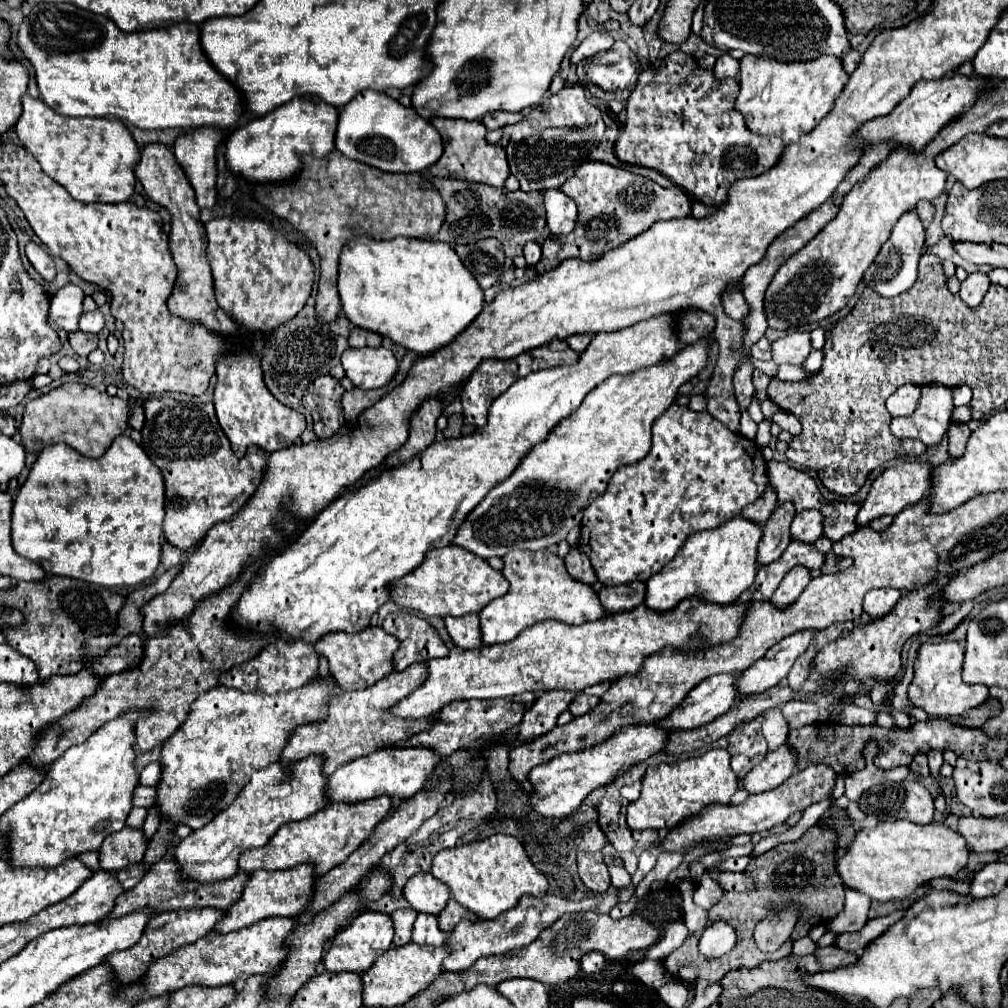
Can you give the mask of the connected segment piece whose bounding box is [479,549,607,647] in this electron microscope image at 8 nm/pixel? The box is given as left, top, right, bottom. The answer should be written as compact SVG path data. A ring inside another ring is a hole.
M511 551L503 557L505 567L503 575L509 581L509 591L503 597L493 599L479 613L481 623L481 643L491 647L495 643L505 643L515 639L523 629L541 623L545 619L555 619L567 625L581 625L585 621L595 621L607 615L599 603L597 593L575 579L565 571L563 559L547 551Z

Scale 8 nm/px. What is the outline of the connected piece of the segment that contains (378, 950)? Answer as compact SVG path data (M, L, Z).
M363 911L351 921L351 927L347 925L341 933L335 935L331 941L327 953L323 955L323 965L331 973L341 973L341 971L353 971L353 973L363 973L367 971L379 955L383 955L393 941L393 921L387 913L379 911Z

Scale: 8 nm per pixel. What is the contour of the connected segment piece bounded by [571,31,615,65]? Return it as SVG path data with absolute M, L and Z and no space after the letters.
M593 31L593 33L573 51L571 63L577 65L577 63L581 63L583 59L587 59L587 57L599 53L599 51L609 51L609 49L613 47L613 43L615 43L615 39L613 39L607 31Z

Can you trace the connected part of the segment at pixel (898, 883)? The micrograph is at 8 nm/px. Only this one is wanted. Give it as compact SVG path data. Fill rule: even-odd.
M883 821L875 829L861 829L847 855L837 861L843 885L877 901L905 899L935 877L955 877L965 869L969 845L957 831L941 825L915 825L911 821Z

